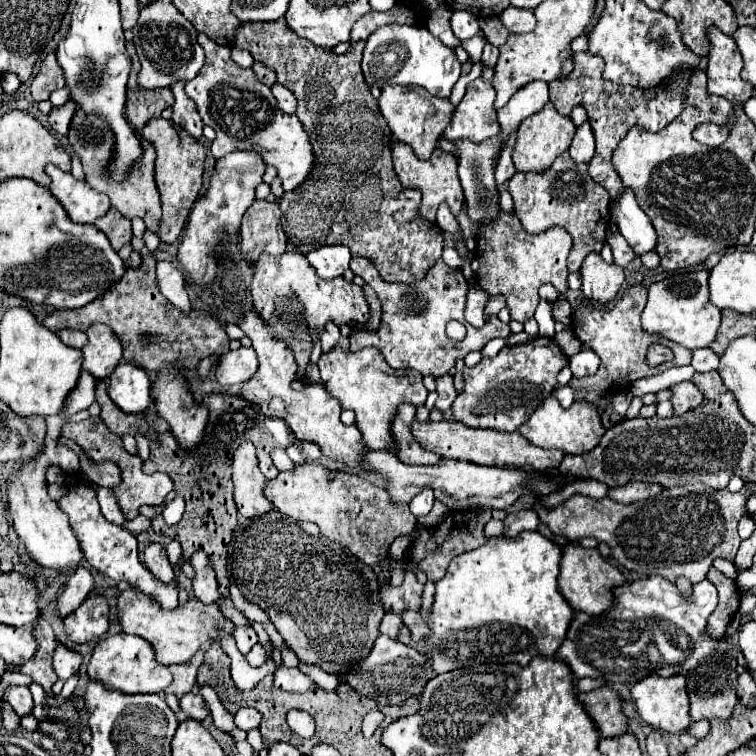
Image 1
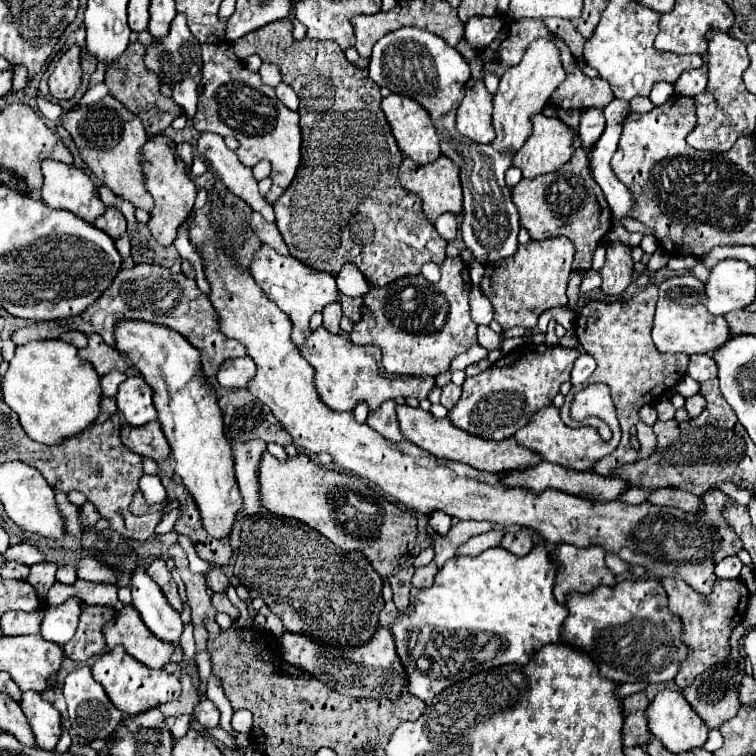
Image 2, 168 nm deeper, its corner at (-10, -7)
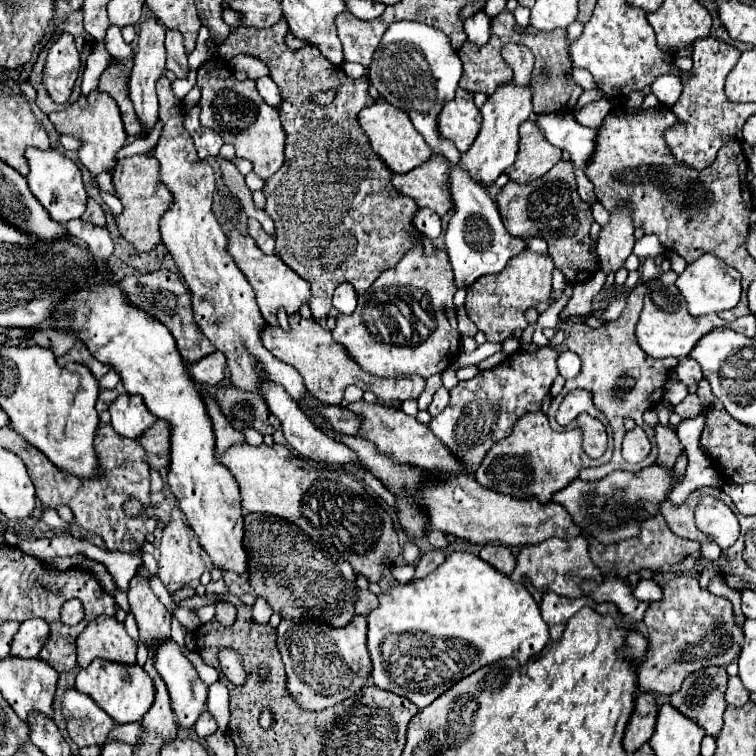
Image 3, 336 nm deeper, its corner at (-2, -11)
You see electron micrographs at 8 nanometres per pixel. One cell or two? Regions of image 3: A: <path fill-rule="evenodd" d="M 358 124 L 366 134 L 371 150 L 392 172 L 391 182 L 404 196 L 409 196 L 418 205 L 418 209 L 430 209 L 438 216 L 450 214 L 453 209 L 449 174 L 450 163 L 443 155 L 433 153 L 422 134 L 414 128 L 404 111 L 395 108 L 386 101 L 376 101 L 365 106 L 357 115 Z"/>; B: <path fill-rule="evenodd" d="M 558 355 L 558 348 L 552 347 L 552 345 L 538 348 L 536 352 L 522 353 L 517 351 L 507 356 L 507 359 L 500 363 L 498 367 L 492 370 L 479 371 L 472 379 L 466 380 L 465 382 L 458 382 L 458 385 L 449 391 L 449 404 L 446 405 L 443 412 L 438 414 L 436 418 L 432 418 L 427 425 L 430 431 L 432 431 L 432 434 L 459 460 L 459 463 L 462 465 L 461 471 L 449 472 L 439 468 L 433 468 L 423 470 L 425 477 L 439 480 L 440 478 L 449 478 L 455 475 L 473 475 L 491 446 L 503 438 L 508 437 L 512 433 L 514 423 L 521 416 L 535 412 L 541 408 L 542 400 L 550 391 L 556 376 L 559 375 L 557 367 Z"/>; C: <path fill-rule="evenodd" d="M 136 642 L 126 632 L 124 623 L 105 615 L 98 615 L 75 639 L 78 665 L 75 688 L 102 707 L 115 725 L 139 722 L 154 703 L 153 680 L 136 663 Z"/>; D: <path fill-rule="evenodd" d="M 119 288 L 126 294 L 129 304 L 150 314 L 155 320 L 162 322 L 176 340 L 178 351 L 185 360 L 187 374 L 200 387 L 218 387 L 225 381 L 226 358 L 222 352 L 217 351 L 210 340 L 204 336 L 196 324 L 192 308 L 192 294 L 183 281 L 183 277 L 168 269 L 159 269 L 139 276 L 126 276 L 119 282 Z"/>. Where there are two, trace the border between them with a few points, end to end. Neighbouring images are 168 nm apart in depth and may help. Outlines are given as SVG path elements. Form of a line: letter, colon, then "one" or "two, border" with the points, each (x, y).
A: two, border (432, 152), (427, 160), (407, 172), (395, 173), (393, 175)
B: one
C: two, border (135, 663), (124, 664), (118, 661), (94, 658), (85, 667), (78, 669)
D: two, border (216, 351), (196, 362), (186, 363)

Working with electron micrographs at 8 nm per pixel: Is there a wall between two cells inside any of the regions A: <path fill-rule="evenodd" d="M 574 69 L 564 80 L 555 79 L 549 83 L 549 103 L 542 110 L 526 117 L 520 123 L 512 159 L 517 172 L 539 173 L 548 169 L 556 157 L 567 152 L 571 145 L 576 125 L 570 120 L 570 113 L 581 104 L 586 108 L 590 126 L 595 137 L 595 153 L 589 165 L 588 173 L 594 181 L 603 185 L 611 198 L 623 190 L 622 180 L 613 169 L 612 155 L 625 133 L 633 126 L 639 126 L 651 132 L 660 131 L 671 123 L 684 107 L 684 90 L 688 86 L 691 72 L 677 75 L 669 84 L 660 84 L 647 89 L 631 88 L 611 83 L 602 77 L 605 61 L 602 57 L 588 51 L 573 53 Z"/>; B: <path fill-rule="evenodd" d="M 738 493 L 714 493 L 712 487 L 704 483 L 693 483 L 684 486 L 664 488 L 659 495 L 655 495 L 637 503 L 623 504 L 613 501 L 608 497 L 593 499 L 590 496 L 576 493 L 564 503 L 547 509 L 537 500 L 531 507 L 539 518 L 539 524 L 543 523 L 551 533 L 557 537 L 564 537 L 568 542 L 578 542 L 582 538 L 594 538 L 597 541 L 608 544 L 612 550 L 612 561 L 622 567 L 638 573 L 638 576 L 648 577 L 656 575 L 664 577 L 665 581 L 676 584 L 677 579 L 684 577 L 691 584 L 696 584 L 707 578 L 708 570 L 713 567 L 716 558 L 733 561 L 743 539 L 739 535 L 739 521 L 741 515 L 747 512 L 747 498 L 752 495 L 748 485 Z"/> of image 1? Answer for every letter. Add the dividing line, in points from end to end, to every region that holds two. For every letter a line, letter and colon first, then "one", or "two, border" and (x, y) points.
A: two, border (549, 102), (561, 114), (569, 118)
B: one

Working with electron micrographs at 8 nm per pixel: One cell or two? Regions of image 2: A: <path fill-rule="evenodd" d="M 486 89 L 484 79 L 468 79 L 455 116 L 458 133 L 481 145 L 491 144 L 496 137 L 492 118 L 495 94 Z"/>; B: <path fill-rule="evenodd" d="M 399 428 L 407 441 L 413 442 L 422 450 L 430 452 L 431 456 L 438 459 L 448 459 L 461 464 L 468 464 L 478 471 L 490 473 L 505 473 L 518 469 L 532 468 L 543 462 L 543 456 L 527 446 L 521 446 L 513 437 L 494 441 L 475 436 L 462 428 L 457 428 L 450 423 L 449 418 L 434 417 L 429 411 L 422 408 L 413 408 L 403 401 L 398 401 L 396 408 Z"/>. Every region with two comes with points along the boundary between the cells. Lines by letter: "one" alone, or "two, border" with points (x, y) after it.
A: one
B: one

